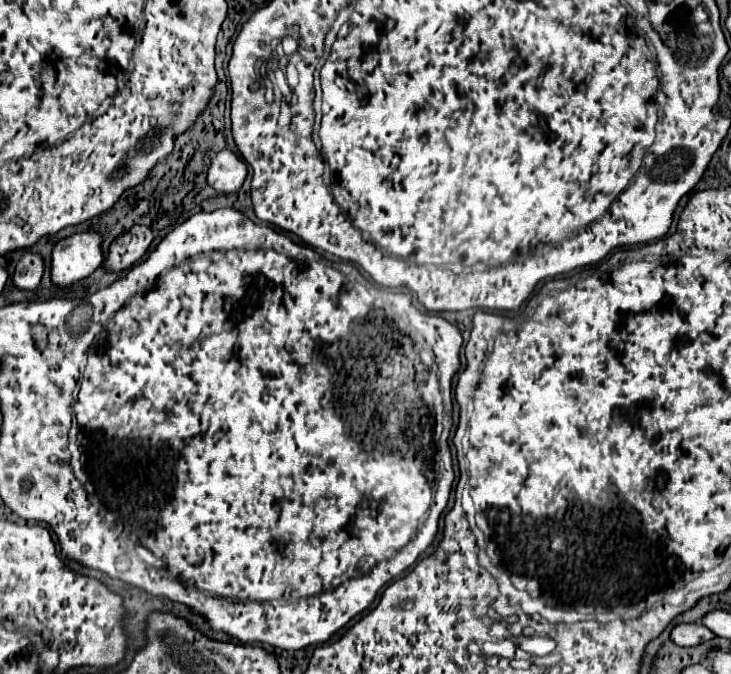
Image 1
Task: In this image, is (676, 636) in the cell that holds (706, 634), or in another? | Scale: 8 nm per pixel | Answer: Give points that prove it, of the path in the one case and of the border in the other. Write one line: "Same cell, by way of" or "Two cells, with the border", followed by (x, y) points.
Same cell, by way of (693, 634)

